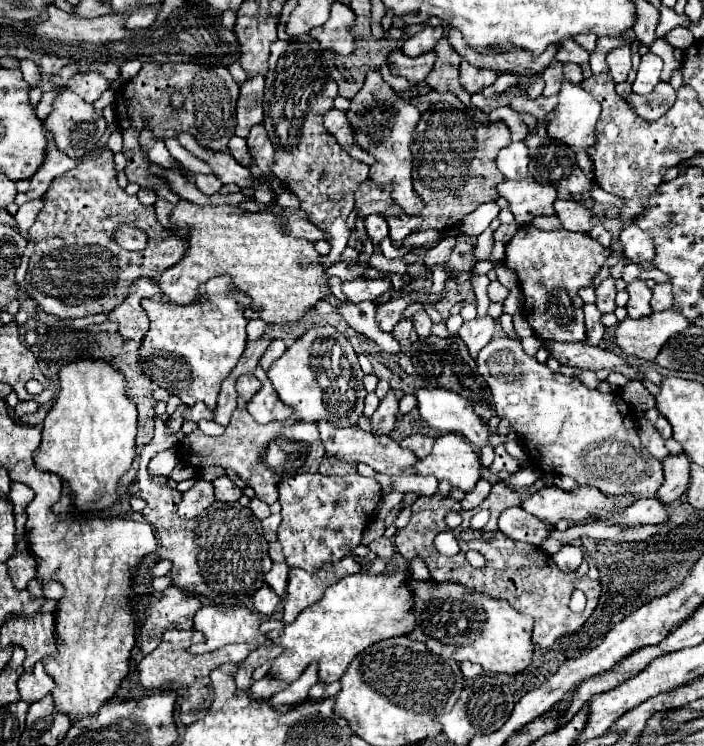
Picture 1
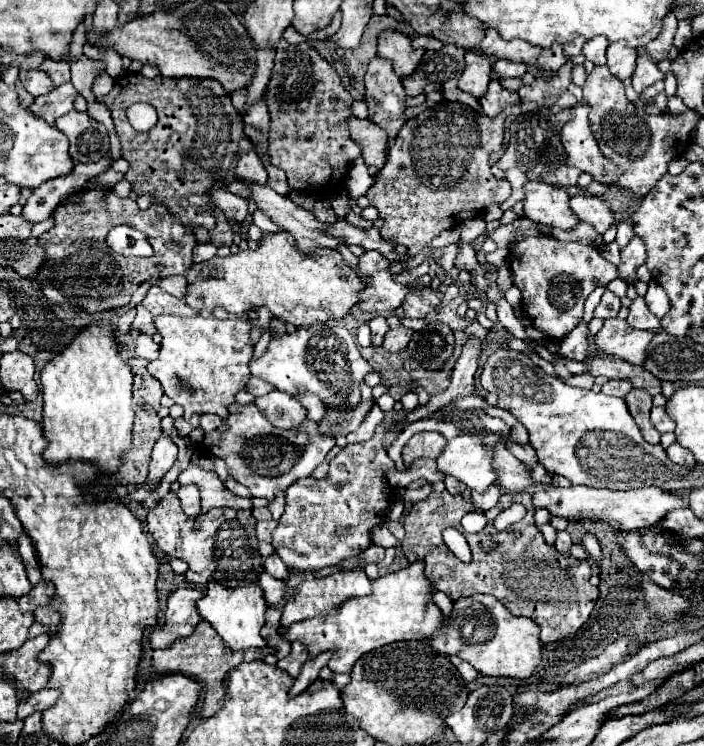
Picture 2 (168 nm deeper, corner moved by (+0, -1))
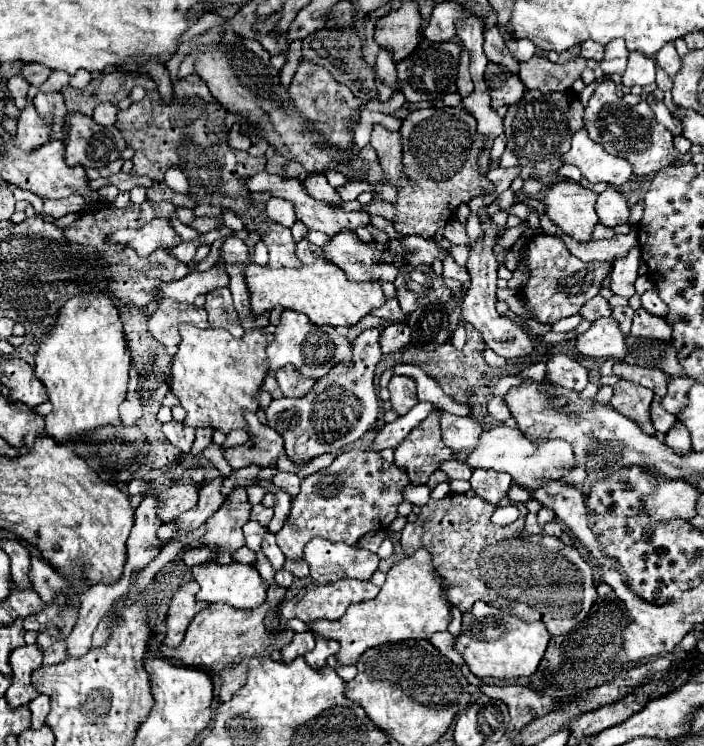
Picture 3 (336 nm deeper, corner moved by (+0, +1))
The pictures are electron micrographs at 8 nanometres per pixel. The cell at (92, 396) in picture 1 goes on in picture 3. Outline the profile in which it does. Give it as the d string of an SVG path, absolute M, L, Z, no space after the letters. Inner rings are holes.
M77 295L61 307L59 319L51 333L41 341L39 353L35 355L35 375L47 387L49 403L53 405L51 413L45 415L45 433L57 443L75 439L89 429L99 429L107 425L121 425L119 405L127 395L131 357L127 351L127 341L123 333L117 307L105 295Z

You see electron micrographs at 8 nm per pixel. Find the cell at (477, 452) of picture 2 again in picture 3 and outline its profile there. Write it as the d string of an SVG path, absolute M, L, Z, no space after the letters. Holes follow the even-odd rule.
M499 425L491 431L481 433L479 445L467 455L465 463L471 465L471 469L495 469L509 473L513 477L513 483L525 489L533 489L541 485L541 481L557 481L563 475L563 471L575 467L573 449L565 441L555 439L555 441L533 443L519 429L507 425Z

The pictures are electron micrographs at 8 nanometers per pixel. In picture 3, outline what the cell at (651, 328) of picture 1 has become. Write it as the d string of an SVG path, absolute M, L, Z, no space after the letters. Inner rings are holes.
M613 317L597 319L589 331L577 337L577 349L587 357L613 357L619 361L623 361L627 353L625 335Z

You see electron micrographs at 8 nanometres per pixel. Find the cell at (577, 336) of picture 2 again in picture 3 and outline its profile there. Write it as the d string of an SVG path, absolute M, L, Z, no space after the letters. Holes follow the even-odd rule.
M557 353L547 361L547 381L573 391L583 391L587 385L587 369L565 353Z

